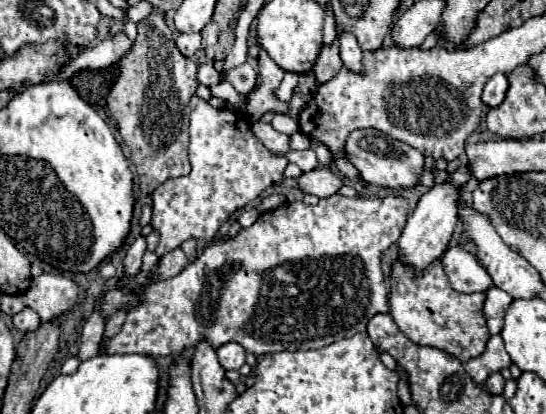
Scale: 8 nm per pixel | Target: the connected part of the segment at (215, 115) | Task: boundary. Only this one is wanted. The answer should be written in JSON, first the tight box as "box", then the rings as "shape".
{"box":[153,98,319,256],"shape":[[[191,98],[191,142],[189,162],[191,172],[181,178],[163,182],[153,192],[153,228],[159,230],[161,240],[155,254],[163,256],[179,248],[185,240],[213,240],[217,230],[237,212],[255,200],[267,186],[283,180],[287,162],[295,162],[303,172],[319,166],[315,150],[287,152],[285,156],[273,156],[251,132],[245,114],[231,112],[227,108],[211,108],[205,100]]]}

